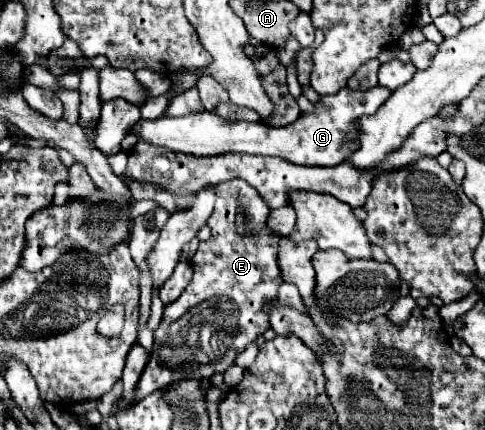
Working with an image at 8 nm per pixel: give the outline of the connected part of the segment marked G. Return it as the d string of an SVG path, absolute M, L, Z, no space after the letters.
M377 85L367 91L353 91L343 87L335 95L319 97L311 113L303 111L299 119L285 127L269 129L265 123L247 123L247 121L227 121L215 113L201 111L191 117L159 117L153 121L139 121L133 135L143 141L149 141L171 151L183 151L189 155L219 155L227 151L235 153L255 153L255 155L273 155L295 165L305 167L335 167L351 157L359 149L359 127L357 121L363 115L373 115L391 95L391 89Z

